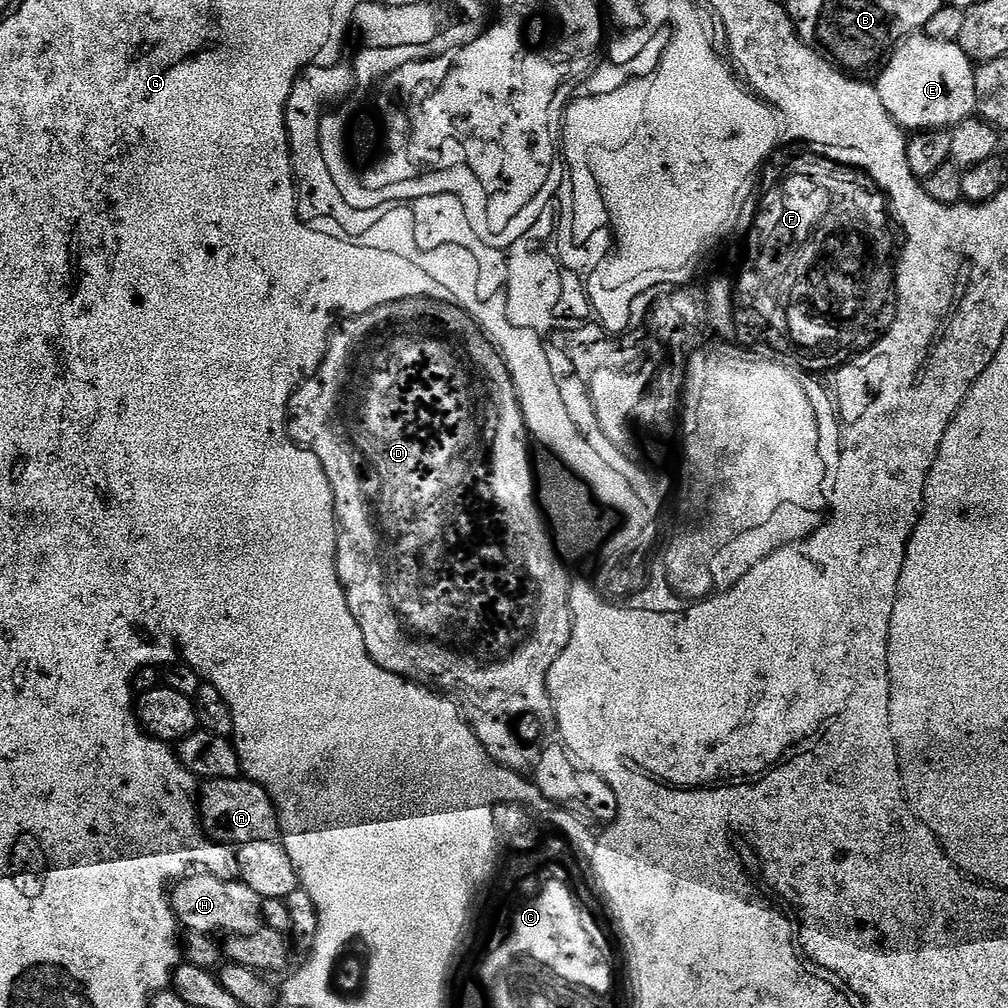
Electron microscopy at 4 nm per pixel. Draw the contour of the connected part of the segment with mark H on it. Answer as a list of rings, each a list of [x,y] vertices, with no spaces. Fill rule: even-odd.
[[[207,870],[199,874],[188,874],[171,889],[170,899],[177,921],[189,932],[210,937],[215,937],[216,932],[224,932],[225,937],[253,936],[259,928],[264,927],[262,906],[265,901],[240,878],[219,880]]]

